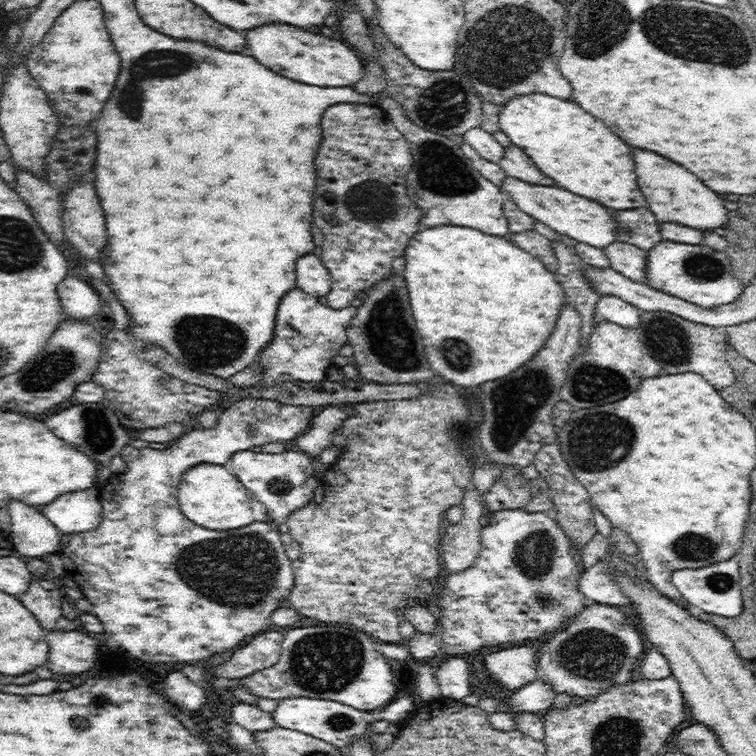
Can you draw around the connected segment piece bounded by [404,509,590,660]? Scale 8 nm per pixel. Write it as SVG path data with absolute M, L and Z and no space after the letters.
M522 509L494 511L490 524L482 528L481 549L475 563L459 574L447 574L441 582L443 589L437 602L440 618L435 629L431 633L416 631L410 640L404 642L412 654L410 658L428 660L442 654L466 654L482 646L527 642L546 632L561 630L590 603L578 591L578 581L584 572L581 555L582 546L577 546L568 535L564 535L552 513L529 513Z

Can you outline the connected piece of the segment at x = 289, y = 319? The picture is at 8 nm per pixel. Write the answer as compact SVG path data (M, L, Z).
M295 286L280 300L275 318L274 338L255 362L261 366L261 384L272 386L290 380L318 383L326 379L333 358L340 354L340 348L347 343L346 329L356 316L356 311L357 308L351 305L334 310L321 304L317 296Z

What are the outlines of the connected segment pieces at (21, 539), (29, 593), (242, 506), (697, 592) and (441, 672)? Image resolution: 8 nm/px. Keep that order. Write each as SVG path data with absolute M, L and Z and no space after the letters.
M14 500L10 502L10 516L12 516L11 541L22 558L43 558L60 552L62 534L36 508Z
M34 579L28 590L18 598L22 605L38 618L44 630L55 630L56 621L62 616L62 602L66 598L63 591L59 588L44 590L38 580Z
M202 463L189 469L188 472L182 476L182 480L180 480L177 496L182 512L184 512L192 522L196 522L198 526L204 526L204 528L209 530L233 530L240 528L240 526L248 526L248 524L252 524L252 522L256 521L250 503L250 498L252 498L251 494L238 482L238 478L236 478L234 474L230 474L226 468L223 468L223 466L219 464Z
M723 560L699 569L676 570L672 574L672 582L684 601L700 607L704 612L720 617L734 617L742 613L741 574L739 563L734 560Z
M450 658L442 662L442 666L436 672L436 680L440 685L442 696L461 701L470 694L470 674L468 664L462 658Z

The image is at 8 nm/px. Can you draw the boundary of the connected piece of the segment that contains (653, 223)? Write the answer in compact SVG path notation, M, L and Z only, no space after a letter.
M648 208L612 211L616 221L616 240L636 245L649 251L657 242L663 240L660 236L660 225L656 215Z

